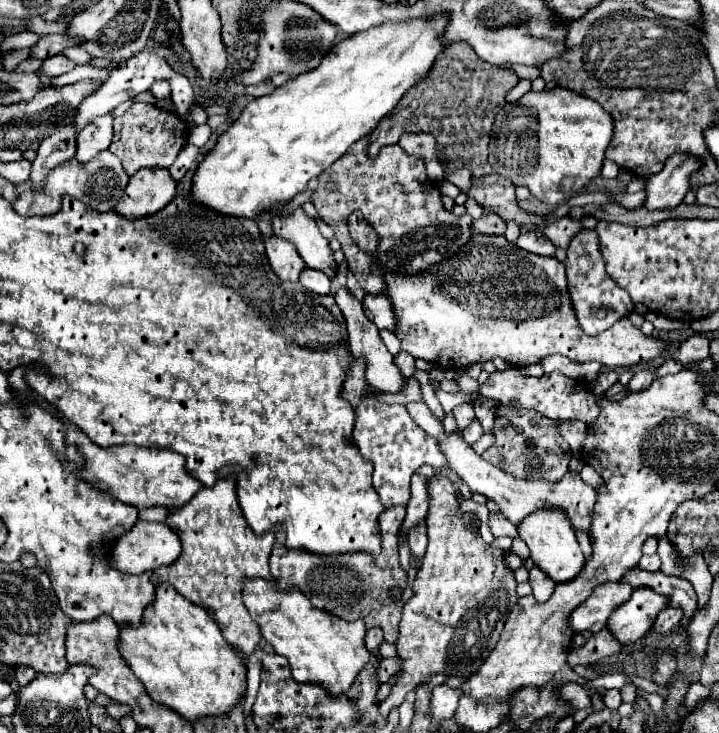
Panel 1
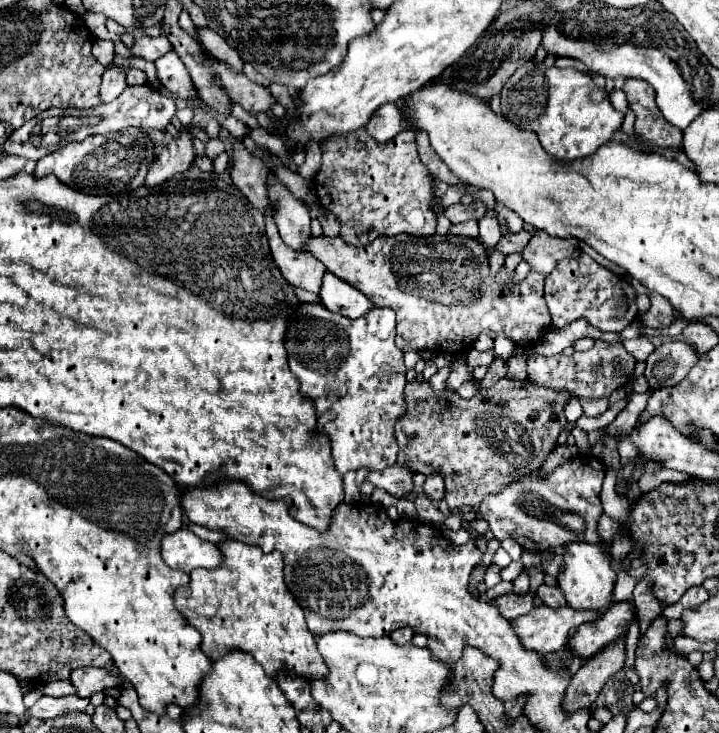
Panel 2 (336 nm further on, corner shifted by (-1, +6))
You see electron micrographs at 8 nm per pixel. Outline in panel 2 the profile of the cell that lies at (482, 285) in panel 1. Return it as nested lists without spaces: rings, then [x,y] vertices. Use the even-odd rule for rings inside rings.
[[[397,234],[397,236],[379,236],[365,248],[355,248],[345,244],[339,236],[327,238],[319,236],[307,240],[305,252],[313,254],[317,260],[321,260],[331,274],[337,278],[349,282],[359,292],[363,292],[375,306],[389,306],[397,314],[397,338],[395,344],[401,352],[409,350],[431,350],[431,352],[449,352],[449,354],[461,354],[471,348],[471,344],[477,340],[479,334],[491,334],[505,332],[517,346],[535,346],[547,328],[551,326],[551,316],[547,312],[547,304],[543,300],[543,280],[545,276],[539,272],[529,272],[529,276],[519,284],[509,284],[513,278],[513,272],[501,270],[497,276],[489,276],[489,262],[487,262],[487,250],[479,240],[463,238],[463,236],[409,236],[409,234]],[[447,296],[467,296],[465,302],[453,302],[447,304]]]

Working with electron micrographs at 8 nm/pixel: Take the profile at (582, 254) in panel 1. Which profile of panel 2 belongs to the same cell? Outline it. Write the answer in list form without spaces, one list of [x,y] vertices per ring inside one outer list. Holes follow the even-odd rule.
[[[581,254],[579,260],[563,260],[557,264],[557,268],[545,278],[545,300],[553,326],[557,328],[563,328],[577,318],[585,318],[601,332],[621,332],[639,314],[631,284],[597,264],[587,254]]]

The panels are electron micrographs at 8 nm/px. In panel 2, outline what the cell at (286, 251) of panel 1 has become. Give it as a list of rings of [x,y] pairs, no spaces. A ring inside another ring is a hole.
[[[265,212],[265,230],[267,230],[267,238],[269,238],[271,256],[277,264],[277,268],[281,270],[283,278],[297,288],[317,294],[321,288],[321,282],[323,282],[323,274],[327,272],[325,266],[307,252],[295,252],[291,248],[287,248],[279,236],[277,224],[269,212]]]

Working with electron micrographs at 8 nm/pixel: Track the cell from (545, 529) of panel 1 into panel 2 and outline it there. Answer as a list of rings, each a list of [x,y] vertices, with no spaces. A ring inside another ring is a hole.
[[[573,542],[565,546],[565,572],[559,574],[559,588],[567,596],[567,604],[575,610],[597,610],[605,612],[613,606],[613,586],[617,574],[607,560],[607,544],[587,544],[587,542]]]

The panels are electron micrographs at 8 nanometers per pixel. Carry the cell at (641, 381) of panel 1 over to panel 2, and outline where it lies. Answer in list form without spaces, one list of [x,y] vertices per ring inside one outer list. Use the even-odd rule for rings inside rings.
[[[667,342],[649,354],[645,376],[651,388],[675,386],[687,376],[687,372],[695,366],[695,362],[697,354],[695,348],[691,348],[691,344]]]

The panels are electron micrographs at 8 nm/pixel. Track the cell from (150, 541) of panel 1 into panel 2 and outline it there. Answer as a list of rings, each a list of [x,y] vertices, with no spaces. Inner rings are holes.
[[[177,530],[161,542],[161,554],[167,566],[183,572],[195,568],[215,570],[223,566],[223,554],[217,544],[197,538],[191,530]]]

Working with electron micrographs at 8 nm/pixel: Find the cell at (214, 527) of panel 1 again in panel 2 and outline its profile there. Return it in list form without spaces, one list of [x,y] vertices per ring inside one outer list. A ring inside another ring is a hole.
[[[227,540],[219,544],[219,548],[225,556],[223,566],[219,570],[191,572],[191,582],[177,588],[175,592],[175,606],[203,636],[201,650],[211,660],[219,660],[233,650],[247,652],[265,668],[265,674],[271,678],[275,678],[279,672],[295,672],[295,676],[305,680],[323,680],[327,676],[327,666],[317,650],[315,636],[307,628],[301,606],[295,602],[293,594],[283,582],[283,558],[279,556],[279,552],[263,554],[261,548],[247,546],[237,540]]]

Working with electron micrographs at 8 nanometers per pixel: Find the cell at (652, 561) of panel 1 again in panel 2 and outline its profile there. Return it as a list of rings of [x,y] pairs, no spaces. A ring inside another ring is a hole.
[[[615,466],[607,468],[605,474],[605,482],[603,482],[603,492],[601,492],[601,502],[603,502],[603,510],[607,516],[621,520],[621,524],[629,524],[629,502],[627,498],[619,498],[617,490],[615,490],[615,482],[617,482],[617,470]]]

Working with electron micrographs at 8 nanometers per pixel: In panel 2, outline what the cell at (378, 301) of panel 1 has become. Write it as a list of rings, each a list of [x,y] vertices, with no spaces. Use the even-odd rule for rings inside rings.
[[[331,272],[325,274],[319,296],[321,296],[323,304],[327,308],[331,308],[331,312],[339,312],[341,316],[347,316],[347,318],[361,318],[363,314],[367,314],[373,308],[373,304],[371,304],[371,300],[367,300],[367,296],[363,296],[357,288],[339,280]]]

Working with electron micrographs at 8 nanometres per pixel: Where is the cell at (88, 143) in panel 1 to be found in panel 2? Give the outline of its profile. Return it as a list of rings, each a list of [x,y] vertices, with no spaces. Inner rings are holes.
[[[109,64],[109,68],[105,68],[103,74],[103,82],[101,82],[101,100],[103,102],[113,102],[125,88],[125,72],[129,70],[129,66],[119,66],[119,64]]]

